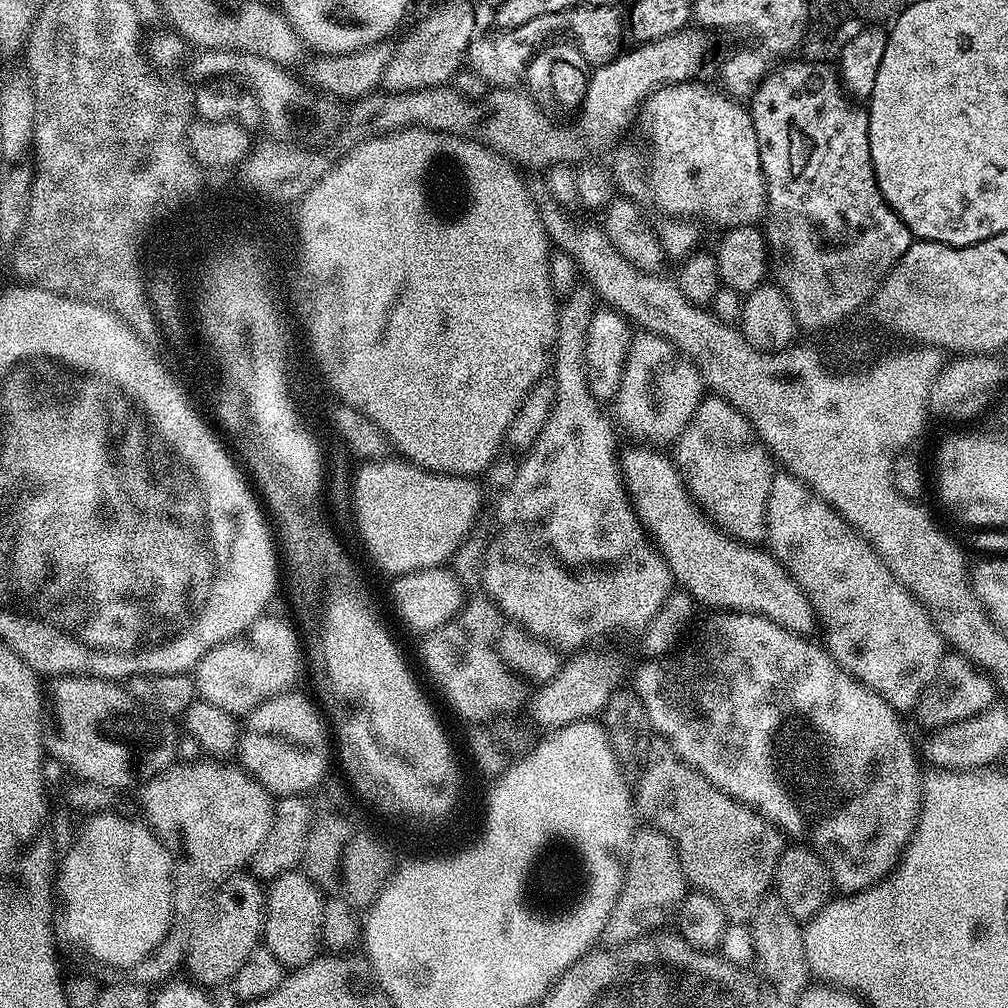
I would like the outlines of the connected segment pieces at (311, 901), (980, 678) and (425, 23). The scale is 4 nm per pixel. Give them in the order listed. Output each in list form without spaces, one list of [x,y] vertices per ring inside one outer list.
[[[303,870],[287,872],[278,878],[274,878],[266,888],[266,907],[264,909],[264,931],[262,944],[270,950],[278,962],[284,964],[285,969],[301,968],[311,960],[316,959],[322,952],[322,918],[324,917],[325,897],[316,883],[309,878]]]
[[[946,654],[940,659],[934,678],[920,695],[914,709],[914,717],[924,730],[935,730],[942,726],[950,726],[962,722],[971,716],[977,716],[982,710],[993,707],[997,699],[998,689],[987,672],[971,664],[965,656]]]
[[[438,5],[409,30],[408,37],[400,45],[395,45],[392,61],[382,81],[383,91],[418,92],[423,88],[447,85],[465,67],[468,48],[477,32],[476,12],[470,5]]]

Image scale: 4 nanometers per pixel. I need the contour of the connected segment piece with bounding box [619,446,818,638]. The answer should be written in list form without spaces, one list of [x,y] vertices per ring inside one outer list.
[[[636,446],[640,448],[628,448],[623,449],[622,455],[619,457],[620,462],[620,475],[624,477],[624,489],[628,491],[628,498],[632,501],[632,509],[636,512],[636,519],[641,521],[646,529],[647,535],[654,541],[655,547],[658,549],[664,561],[670,566],[672,571],[672,579],[683,591],[687,592],[693,600],[696,601],[697,605],[703,606],[704,604],[708,607],[708,610],[723,610],[726,612],[752,612],[756,616],[765,616],[770,622],[774,622],[778,626],[782,626],[786,630],[790,630],[794,634],[803,636],[805,638],[811,637],[817,631],[818,625],[816,623],[816,615],[814,610],[810,606],[810,602],[806,598],[806,594],[798,586],[798,582],[794,582],[794,578],[789,572],[785,570],[782,565],[776,561],[775,556],[772,555],[771,551],[765,550],[763,547],[756,544],[745,544],[742,540],[734,540],[728,533],[716,527],[711,520],[705,516],[702,509],[692,499],[688,488],[684,485],[684,479],[680,477],[680,471],[676,469],[676,461],[671,455],[668,456],[667,451],[661,450],[656,446]]]

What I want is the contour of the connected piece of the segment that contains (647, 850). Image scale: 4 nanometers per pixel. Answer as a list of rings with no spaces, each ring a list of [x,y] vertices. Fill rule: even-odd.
[[[641,827],[630,842],[628,865],[624,871],[622,894],[614,906],[614,914],[606,924],[602,937],[608,946],[619,946],[640,936],[655,934],[665,927],[668,916],[675,917],[686,897],[686,881],[682,862],[674,842],[657,828]]]

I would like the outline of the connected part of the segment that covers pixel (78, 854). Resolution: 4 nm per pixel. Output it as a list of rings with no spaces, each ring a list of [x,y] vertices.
[[[114,796],[110,802],[106,802],[102,805],[101,810],[92,809],[91,812],[86,814],[86,817],[82,818],[81,822],[74,822],[73,824],[67,825],[66,830],[72,834],[76,834],[76,841],[73,842],[72,845],[68,848],[68,853],[65,854],[64,857],[59,857],[58,860],[58,871],[54,876],[54,900],[58,905],[58,923],[55,925],[54,932],[57,937],[60,936],[65,940],[66,943],[69,944],[72,948],[81,948],[82,951],[85,952],[84,960],[82,960],[83,967],[87,968],[89,972],[93,972],[95,976],[99,976],[101,981],[110,982],[110,974],[112,972],[120,972],[120,970],[126,970],[126,984],[135,984],[137,981],[132,976],[132,972],[136,972],[138,970],[138,964],[144,964],[144,962],[152,962],[150,960],[150,956],[154,954],[154,952],[158,952],[160,950],[160,946],[164,944],[164,940],[168,938],[168,934],[172,932],[172,928],[180,928],[180,926],[174,926],[174,898],[176,898],[177,892],[174,892],[174,888],[176,888],[176,882],[178,882],[178,878],[180,878],[179,874],[174,870],[174,860],[170,860],[170,856],[168,856],[168,850],[166,850],[166,842],[162,842],[162,833],[157,830],[154,821],[150,818],[150,814],[146,814],[146,810],[144,810],[144,804],[138,798],[133,798],[133,800],[120,800],[119,797]]]

